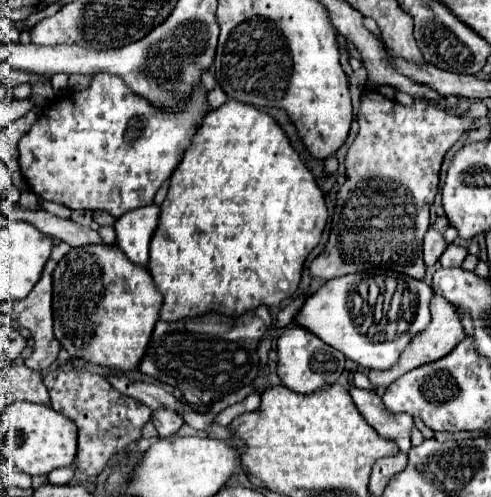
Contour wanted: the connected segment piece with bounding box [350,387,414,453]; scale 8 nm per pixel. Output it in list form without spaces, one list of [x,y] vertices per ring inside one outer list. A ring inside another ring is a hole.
[[[350,387],[350,395],[358,407],[358,411],[364,415],[364,419],[386,439],[394,441],[402,453],[410,451],[410,435],[414,429],[414,419],[410,415],[390,415],[384,409],[382,399],[374,391]]]

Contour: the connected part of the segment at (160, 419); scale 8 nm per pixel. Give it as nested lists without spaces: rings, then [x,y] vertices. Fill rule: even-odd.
[[[156,411],[152,415],[152,423],[158,431],[158,437],[170,437],[178,433],[178,429],[184,425],[184,419],[172,411]]]

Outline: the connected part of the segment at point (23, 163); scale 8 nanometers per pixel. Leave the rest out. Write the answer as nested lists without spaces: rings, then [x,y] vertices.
[[[98,73],[88,89],[56,97],[30,131],[22,135],[18,143],[20,171],[40,199],[66,205],[68,209],[106,211],[118,219],[128,211],[152,205],[156,191],[178,167],[208,111],[208,91],[202,83],[192,89],[190,97],[182,105],[164,111],[156,109],[146,97],[134,93],[122,77]]]

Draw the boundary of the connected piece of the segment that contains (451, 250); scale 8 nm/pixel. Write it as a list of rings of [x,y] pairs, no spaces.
[[[448,245],[448,249],[442,253],[440,257],[440,265],[442,267],[452,267],[452,265],[462,265],[464,257],[468,255],[468,249],[466,247],[460,247],[460,245]]]

